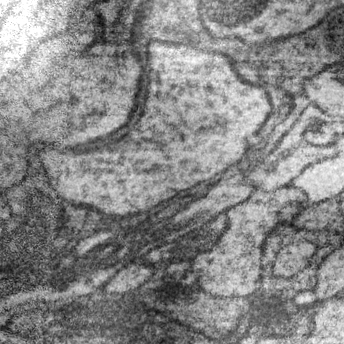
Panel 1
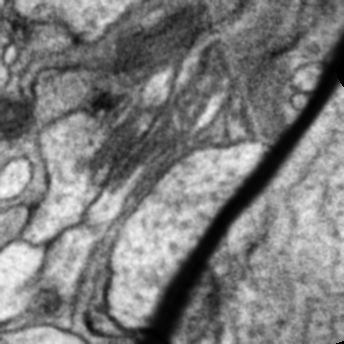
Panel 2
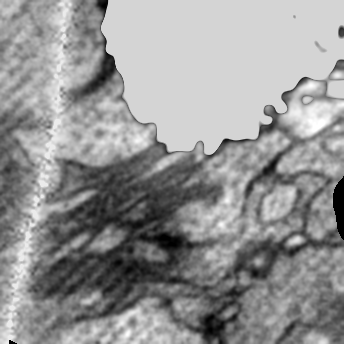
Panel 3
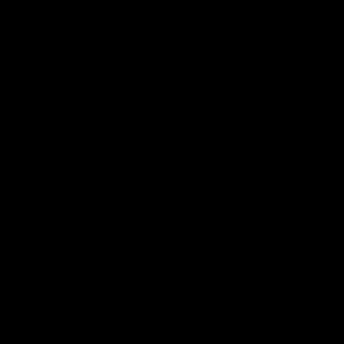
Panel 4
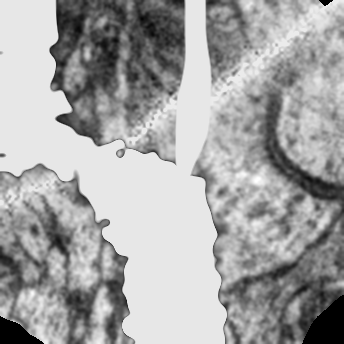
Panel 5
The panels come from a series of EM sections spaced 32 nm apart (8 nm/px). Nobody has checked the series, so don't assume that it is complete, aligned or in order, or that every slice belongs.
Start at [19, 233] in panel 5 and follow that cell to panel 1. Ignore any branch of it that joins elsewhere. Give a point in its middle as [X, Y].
[295, 257]

